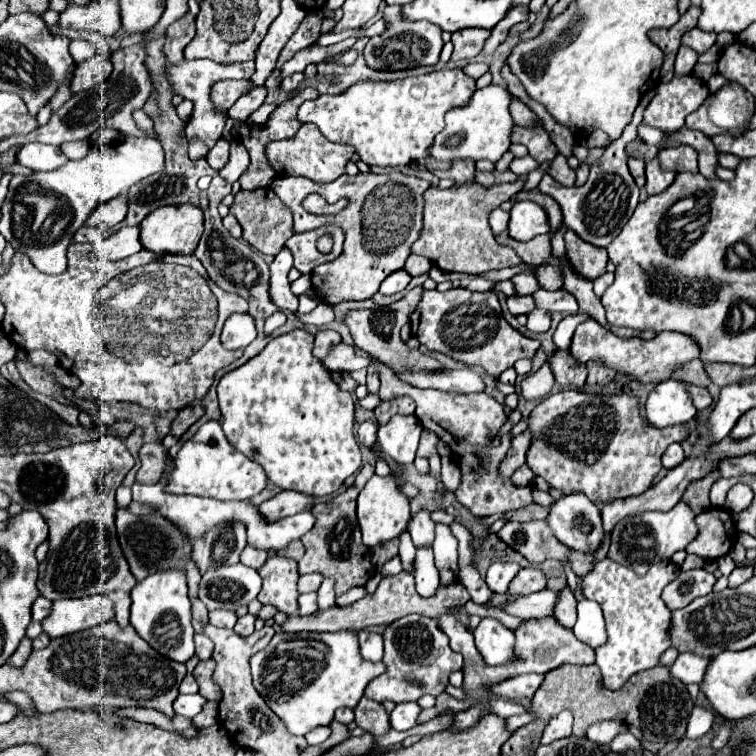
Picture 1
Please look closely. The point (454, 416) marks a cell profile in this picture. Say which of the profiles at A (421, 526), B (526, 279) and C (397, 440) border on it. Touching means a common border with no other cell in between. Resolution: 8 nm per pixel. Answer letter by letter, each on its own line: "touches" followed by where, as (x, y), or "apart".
A: apart
B: apart
C: touches (419, 421)

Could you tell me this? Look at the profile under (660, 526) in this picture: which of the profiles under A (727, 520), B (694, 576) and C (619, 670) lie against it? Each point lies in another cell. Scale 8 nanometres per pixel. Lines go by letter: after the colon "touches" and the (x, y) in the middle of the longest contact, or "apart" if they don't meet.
A: touches (698, 532)
B: apart
C: touches (633, 569)

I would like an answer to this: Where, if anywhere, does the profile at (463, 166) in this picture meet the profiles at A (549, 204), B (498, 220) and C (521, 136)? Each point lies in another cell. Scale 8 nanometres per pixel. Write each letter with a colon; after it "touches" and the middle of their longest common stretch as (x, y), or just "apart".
A: apart
B: apart
C: apart

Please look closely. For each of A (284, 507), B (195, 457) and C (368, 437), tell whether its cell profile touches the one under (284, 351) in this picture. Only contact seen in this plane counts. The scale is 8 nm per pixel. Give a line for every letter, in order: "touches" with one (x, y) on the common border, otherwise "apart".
A: touches (298, 491)
B: touches (242, 452)
C: touches (356, 438)

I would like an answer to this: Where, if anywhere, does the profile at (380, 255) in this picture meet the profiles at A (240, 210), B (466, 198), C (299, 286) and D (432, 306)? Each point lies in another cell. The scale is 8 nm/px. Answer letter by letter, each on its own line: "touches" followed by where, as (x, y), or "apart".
A: touches (286, 205)
B: touches (422, 218)
C: touches (311, 281)
D: apart

